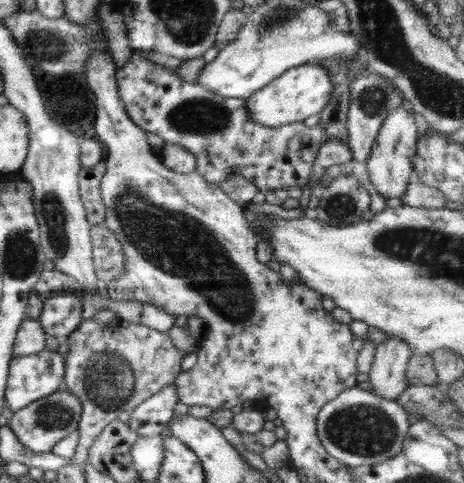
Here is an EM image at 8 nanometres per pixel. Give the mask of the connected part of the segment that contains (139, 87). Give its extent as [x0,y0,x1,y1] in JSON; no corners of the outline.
[116,50,326,193]

